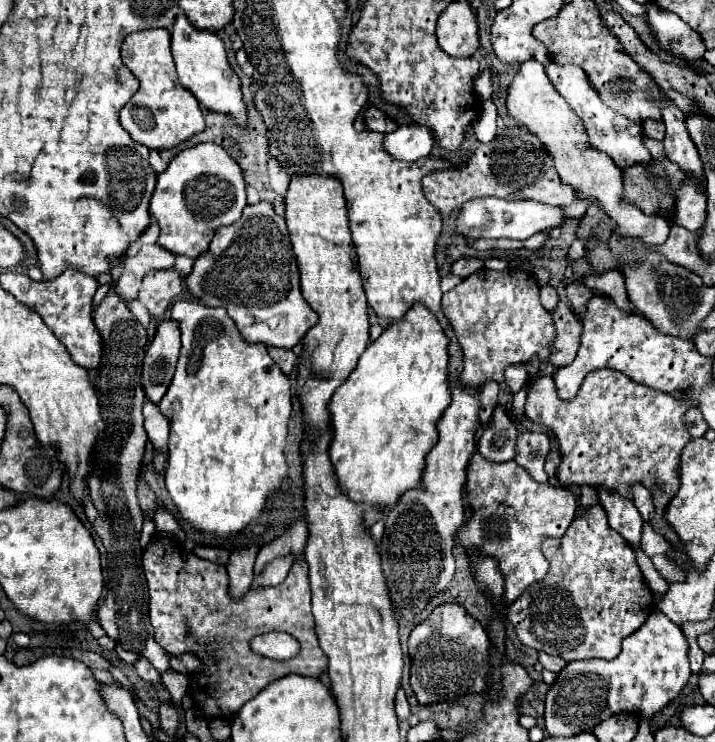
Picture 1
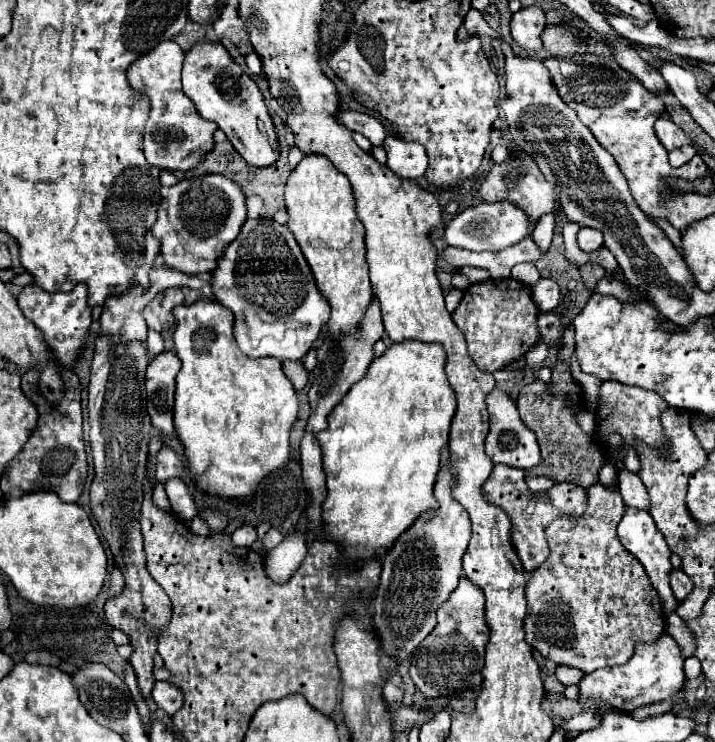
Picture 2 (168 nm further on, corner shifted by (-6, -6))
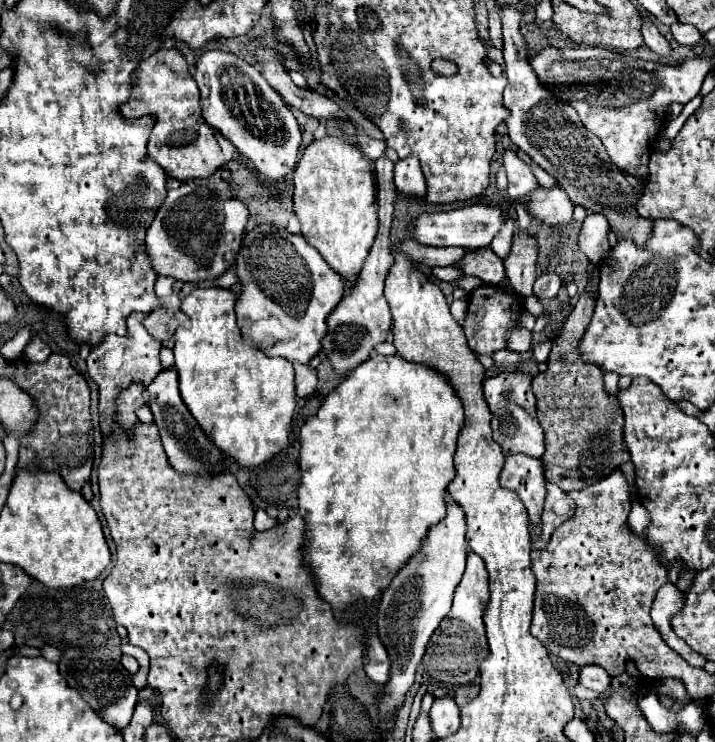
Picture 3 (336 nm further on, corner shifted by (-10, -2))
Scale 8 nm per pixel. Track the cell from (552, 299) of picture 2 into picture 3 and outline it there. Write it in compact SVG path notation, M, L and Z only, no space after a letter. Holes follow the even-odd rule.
M544 274L540 276L536 282L534 282L534 294L540 298L540 300L546 300L546 298L556 298L558 290L562 288L562 280L558 274Z

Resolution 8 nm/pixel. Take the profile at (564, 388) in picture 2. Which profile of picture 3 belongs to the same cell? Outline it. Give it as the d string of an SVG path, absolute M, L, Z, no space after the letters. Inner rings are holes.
M584 292L576 300L574 310L570 310L560 336L556 336L552 342L548 370L532 378L536 414L546 436L546 452L542 456L544 476L548 482L558 484L564 492L582 490L584 486L600 482L612 470L630 460L630 454L622 442L622 410L616 400L604 390L604 372L598 366L580 362L578 354L578 342L588 322L592 320L594 306L596 296L590 292Z

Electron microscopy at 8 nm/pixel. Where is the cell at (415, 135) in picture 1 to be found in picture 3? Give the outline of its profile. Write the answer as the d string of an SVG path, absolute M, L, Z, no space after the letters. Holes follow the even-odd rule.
M408 156L396 162L394 166L394 184L404 194L424 196L424 176L420 170L420 162L416 156Z

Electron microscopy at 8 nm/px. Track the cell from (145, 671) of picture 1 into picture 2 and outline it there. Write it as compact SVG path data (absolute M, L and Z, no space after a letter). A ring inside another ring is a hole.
M156 682L152 690L152 700L158 704L160 710L174 714L182 706L182 694L176 686L168 682Z

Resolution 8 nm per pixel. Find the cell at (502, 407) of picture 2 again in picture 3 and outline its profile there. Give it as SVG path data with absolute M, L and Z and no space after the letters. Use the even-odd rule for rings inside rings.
M502 372L494 378L484 380L484 396L492 412L494 440L502 446L504 456L526 454L540 458L544 454L544 432L536 418L536 398L530 388L532 376L520 372Z

